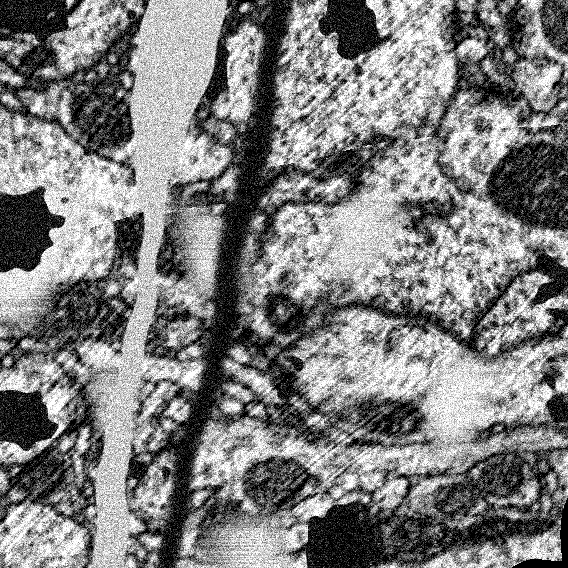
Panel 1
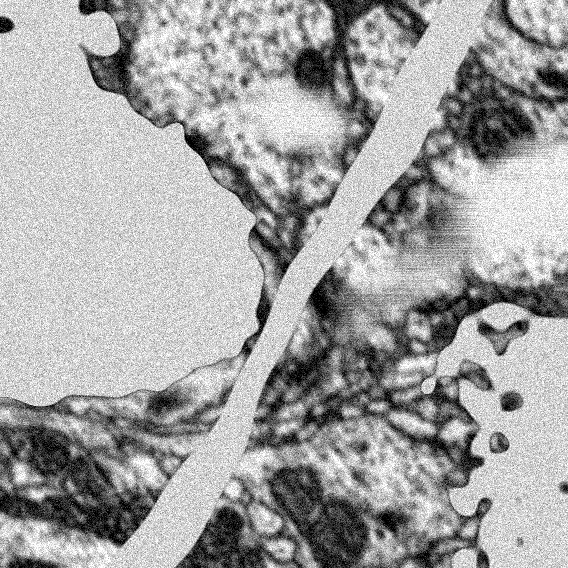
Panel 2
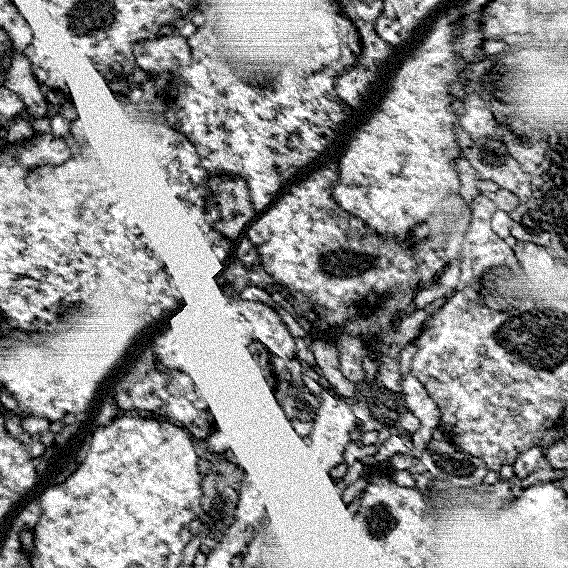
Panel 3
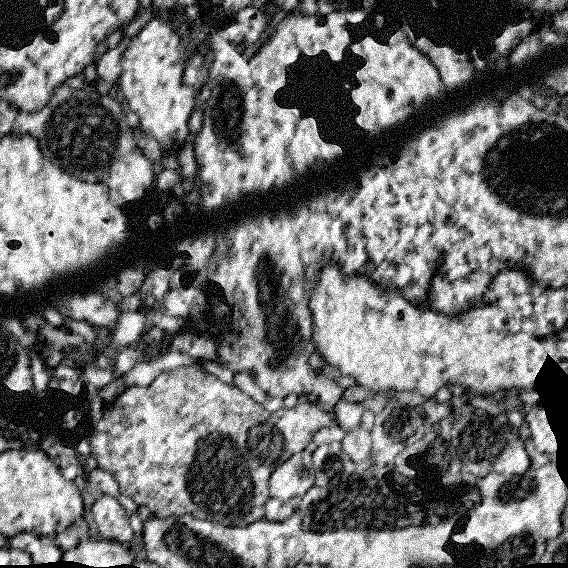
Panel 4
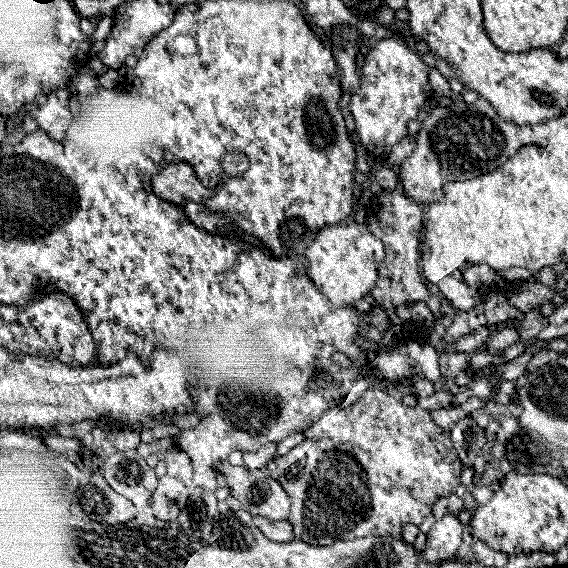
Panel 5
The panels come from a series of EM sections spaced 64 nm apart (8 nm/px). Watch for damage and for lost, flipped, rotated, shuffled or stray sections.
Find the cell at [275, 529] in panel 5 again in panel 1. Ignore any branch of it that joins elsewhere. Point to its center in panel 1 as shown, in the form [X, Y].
[301, 534]

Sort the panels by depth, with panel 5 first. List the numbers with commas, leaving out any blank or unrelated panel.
5, 4, 3, 2, 1

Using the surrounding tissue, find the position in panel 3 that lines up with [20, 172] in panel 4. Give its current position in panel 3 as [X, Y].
[75, 514]

